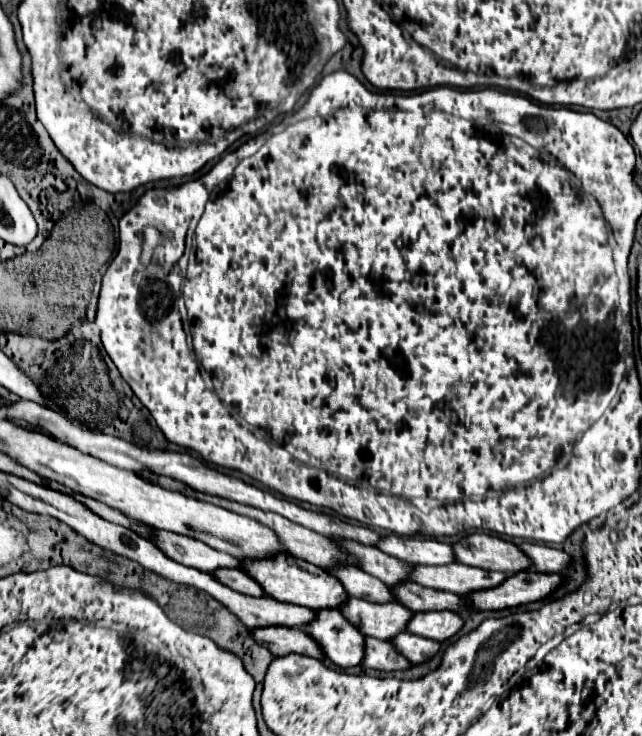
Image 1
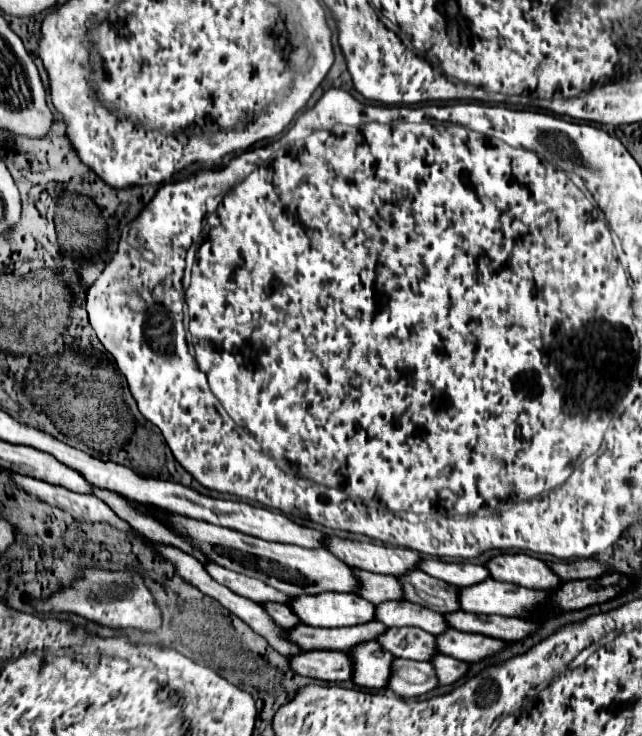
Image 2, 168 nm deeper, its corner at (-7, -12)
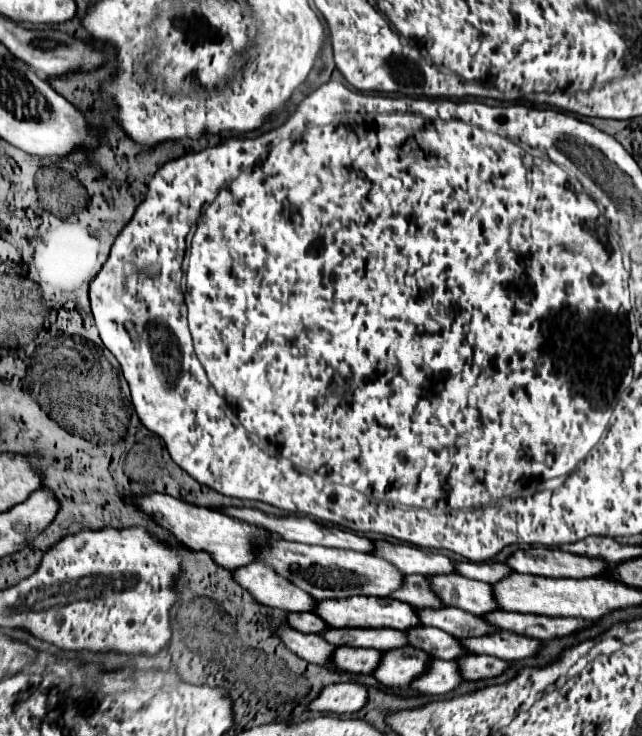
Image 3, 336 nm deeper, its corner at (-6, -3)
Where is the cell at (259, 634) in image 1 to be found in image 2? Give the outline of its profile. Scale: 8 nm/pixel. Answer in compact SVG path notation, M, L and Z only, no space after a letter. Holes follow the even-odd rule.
M301 652L299 656L289 658L289 662L297 674L325 682L345 682L353 676L353 662L345 652Z

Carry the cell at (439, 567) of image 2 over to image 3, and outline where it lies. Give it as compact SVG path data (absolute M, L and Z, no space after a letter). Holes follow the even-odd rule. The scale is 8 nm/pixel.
M456 561L454 569L468 579L478 579L484 583L496 583L498 579L502 579L510 573L510 569L504 563L496 563L496 561L486 561L486 563Z

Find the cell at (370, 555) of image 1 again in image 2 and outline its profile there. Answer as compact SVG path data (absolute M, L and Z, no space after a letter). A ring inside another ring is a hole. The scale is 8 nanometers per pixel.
M423 570L407 572L399 578L405 598L415 604L423 604L425 608L431 608L441 614L451 614L461 610L459 606L459 588L453 584L447 584L443 580L437 580Z

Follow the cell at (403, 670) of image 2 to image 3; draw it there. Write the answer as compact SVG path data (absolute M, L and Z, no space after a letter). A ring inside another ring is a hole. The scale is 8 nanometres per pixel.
M430 659L430 669L426 675L420 675L410 683L410 689L428 693L428 695L444 695L452 691L462 677L458 675L454 661L442 661L442 659Z

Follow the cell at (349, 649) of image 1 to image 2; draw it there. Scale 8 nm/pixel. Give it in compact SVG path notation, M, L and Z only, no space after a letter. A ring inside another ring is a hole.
M379 642L359 644L351 652L353 658L353 682L367 690L385 690L391 678L391 664L395 656L387 652Z

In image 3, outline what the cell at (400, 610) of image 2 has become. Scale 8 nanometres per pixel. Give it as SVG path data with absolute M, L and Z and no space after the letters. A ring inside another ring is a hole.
M440 607L440 609L416 609L416 615L422 625L438 627L454 637L480 637L494 633L496 629L490 627L482 617L470 615L458 607Z

